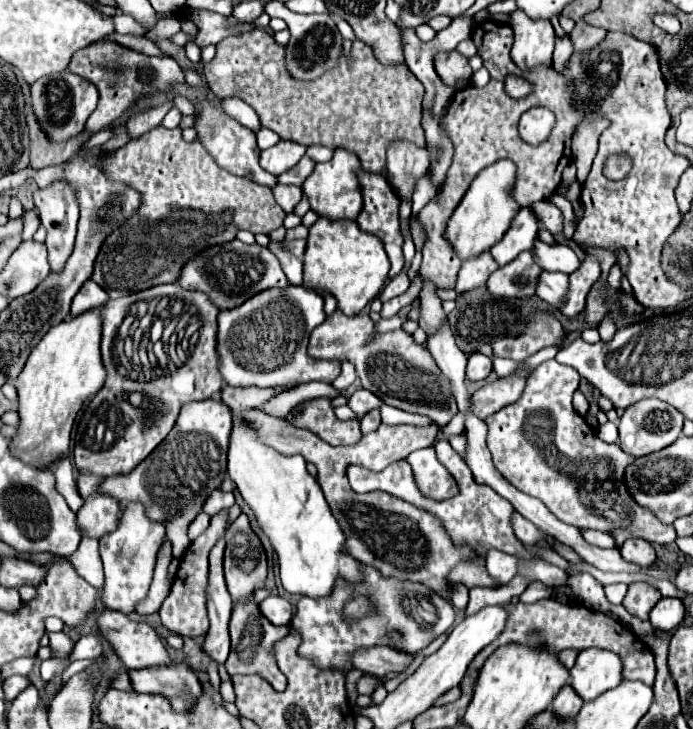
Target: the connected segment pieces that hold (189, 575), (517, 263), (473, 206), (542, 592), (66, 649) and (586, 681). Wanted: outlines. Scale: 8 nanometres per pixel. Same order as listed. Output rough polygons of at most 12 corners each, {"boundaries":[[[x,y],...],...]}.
{"boundaries":[[[228,509],[186,549],[160,607],[176,635],[206,633],[208,553],[228,527]],[[530,251],[496,269],[486,287],[498,297],[530,297],[540,267]],[[508,159],[472,181],[444,239],[462,261],[490,251],[520,205]],[[530,583],[520,595],[522,603],[546,599],[552,589],[540,583]],[[50,633],[52,657],[68,657],[74,641],[66,633]],[[584,649],[570,669],[582,701],[622,683],[622,661]]]}

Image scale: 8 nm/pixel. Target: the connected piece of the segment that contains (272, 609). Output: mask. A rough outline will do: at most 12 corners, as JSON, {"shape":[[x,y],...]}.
{"shape":[[280,595],[266,597],[262,615],[274,625],[288,625],[292,605]]}

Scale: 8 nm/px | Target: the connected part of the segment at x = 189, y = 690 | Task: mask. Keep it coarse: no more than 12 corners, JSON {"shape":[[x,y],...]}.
{"shape":[[184,661],[128,671],[132,689],[190,709],[201,684]]}

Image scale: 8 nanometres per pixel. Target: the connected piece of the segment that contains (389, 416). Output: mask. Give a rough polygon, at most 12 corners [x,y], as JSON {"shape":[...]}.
{"shape":[[382,405],[382,423],[430,425],[428,417]]}

